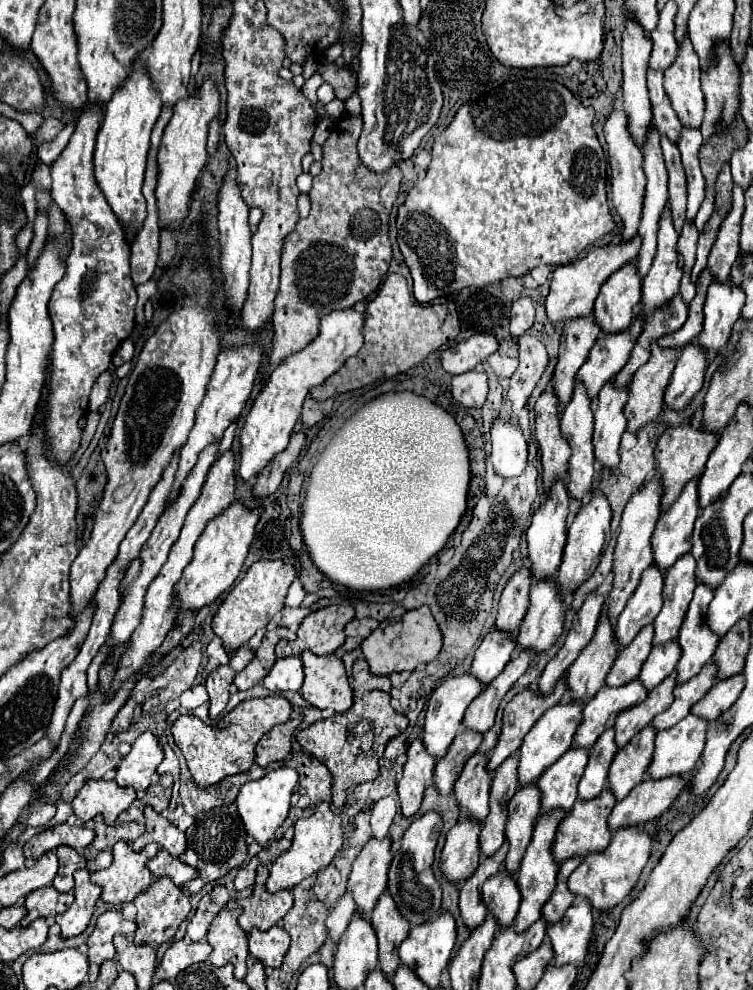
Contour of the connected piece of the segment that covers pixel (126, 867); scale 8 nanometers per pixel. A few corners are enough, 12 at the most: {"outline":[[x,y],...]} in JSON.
{"outline":[[150,843],[134,851],[114,845],[108,869],[92,873],[110,905],[132,901],[152,883],[146,861],[158,853]]}

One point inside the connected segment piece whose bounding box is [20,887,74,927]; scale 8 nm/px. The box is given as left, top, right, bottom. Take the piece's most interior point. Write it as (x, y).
(47, 903)

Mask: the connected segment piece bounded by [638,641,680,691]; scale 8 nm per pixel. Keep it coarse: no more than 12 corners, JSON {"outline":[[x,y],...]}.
{"outline":[[676,641],[656,645],[638,679],[648,691],[674,671],[680,659]]}

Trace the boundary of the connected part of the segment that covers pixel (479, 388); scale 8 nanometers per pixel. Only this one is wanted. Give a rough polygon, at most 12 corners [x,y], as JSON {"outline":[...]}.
{"outline":[[482,369],[452,377],[452,397],[480,409],[488,395]]}

